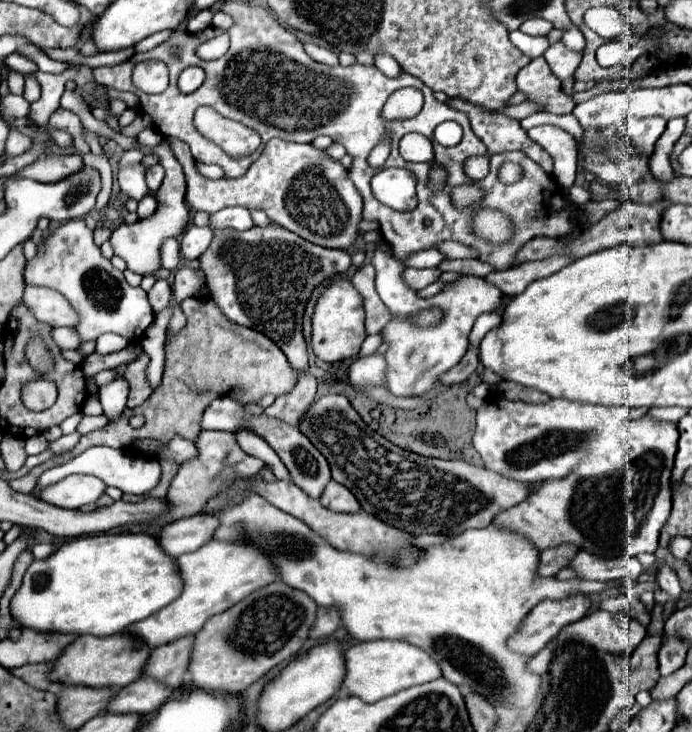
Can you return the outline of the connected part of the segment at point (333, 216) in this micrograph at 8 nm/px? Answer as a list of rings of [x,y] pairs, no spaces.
[[[163,137],[182,165],[188,191],[186,203],[196,211],[216,213],[224,207],[246,207],[264,211],[280,227],[298,233],[302,239],[332,247],[346,249],[358,237],[358,223],[362,221],[362,195],[348,177],[348,169],[314,145],[298,145],[284,139],[266,143],[262,155],[252,163],[242,179],[208,179],[200,175],[189,146],[177,138]]]

